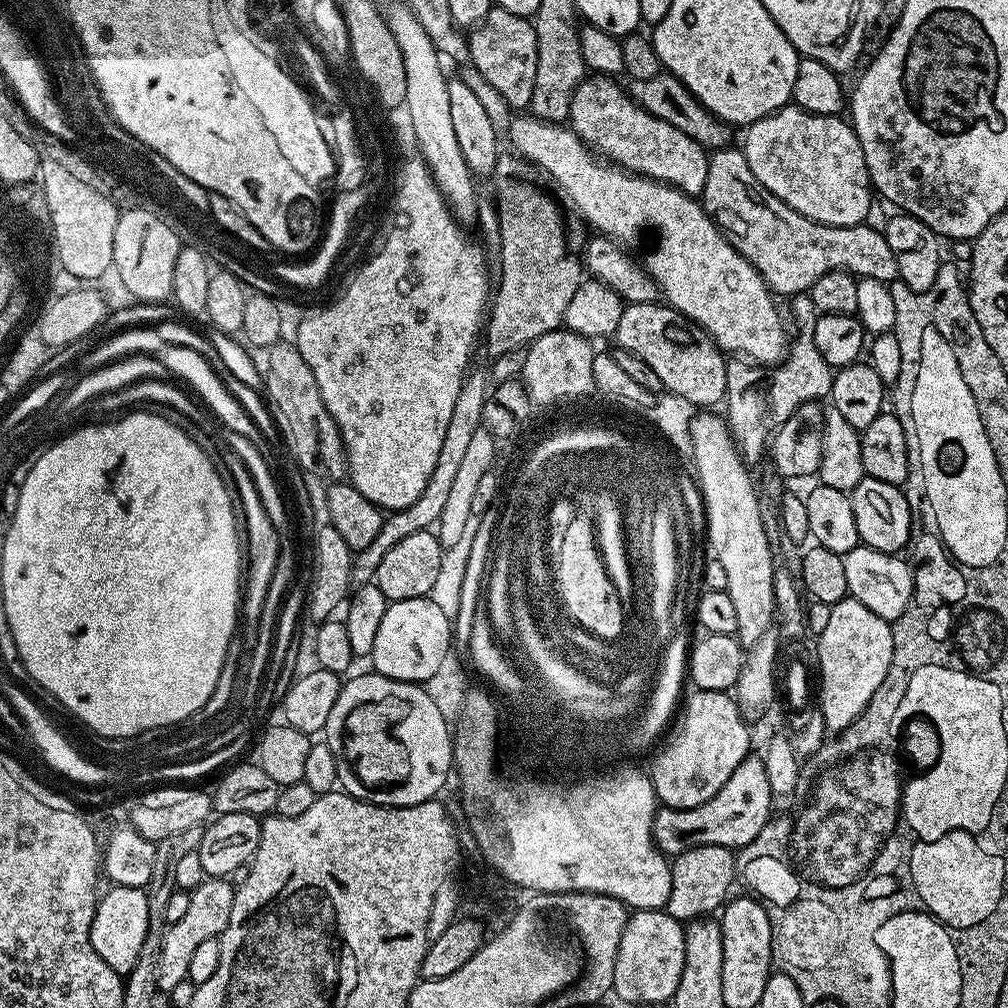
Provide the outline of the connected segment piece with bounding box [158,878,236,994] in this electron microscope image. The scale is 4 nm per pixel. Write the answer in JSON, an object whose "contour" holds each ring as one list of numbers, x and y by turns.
{"contour":[[204,878,196,889,188,892,186,914,178,918,178,922,169,924,164,929,162,938,162,954,158,958,158,989,161,993,170,994,178,982,188,979,190,957,201,942,210,938,219,938,226,930,226,922,230,922,230,910,234,910,236,888,228,878]]}

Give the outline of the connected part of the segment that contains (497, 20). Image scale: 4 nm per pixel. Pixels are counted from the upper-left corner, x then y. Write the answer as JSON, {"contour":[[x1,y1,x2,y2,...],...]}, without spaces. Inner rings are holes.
{"contour":[[493,7,488,19,468,36,468,49,472,55,471,63,506,98,513,110,528,108,530,94,534,94,534,70,538,66,538,42,536,25,531,19,515,16,506,10],[477,31,477,32,476,32]]}

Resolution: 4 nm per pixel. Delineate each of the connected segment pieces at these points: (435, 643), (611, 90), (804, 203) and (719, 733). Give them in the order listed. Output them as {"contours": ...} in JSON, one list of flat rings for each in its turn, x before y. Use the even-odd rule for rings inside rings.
{"contours":[[[419,596,409,600,394,600,389,603,386,615,378,626,378,635,374,637,374,650,370,657,371,667,386,678,425,682,440,667,442,661,450,654,454,644,454,624,442,614,441,607,436,606,431,598]],[[599,74,589,75,574,90,574,98,570,102,570,114,567,123,572,131,577,132,582,143,587,144,593,152,603,159,637,176,648,176,651,180,661,180,664,184,670,184,689,196,699,197,706,186,706,170,708,169,709,153,694,138,682,134,670,122,662,122,662,118,654,118,646,110,642,110,623,87,616,85,617,81,610,76]],[[789,102,758,122,747,125,742,143,754,178,786,206,829,226,863,224,874,199,866,158,851,123,840,116,810,114]],[[696,690,693,693,688,701,683,701,662,743,655,749,656,757,652,760,652,785,656,791,657,801,666,808,692,808,714,798,722,786,726,785,727,779,734,774,734,770,738,769,739,764,750,755,752,747,749,721,741,711,740,705,728,692]]]}

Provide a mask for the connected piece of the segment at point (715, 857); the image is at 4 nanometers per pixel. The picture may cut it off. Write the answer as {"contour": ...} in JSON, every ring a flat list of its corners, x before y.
{"contour":[[700,845,697,848,678,853,670,864,672,885,666,910,672,917,681,922,708,918,712,912,729,899,728,891,732,883,738,880,738,860,733,849,720,845]]}

